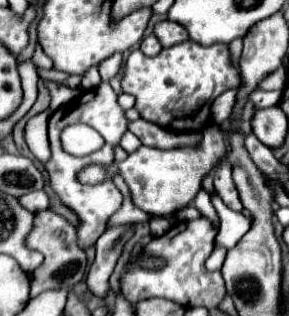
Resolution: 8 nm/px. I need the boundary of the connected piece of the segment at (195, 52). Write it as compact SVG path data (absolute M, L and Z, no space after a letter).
M193 41L161 49L155 57L131 51L123 67L123 91L133 95L135 109L143 119L171 131L201 131L211 119L209 107L225 89L239 87L239 75L229 63L229 49L223 43L203 47Z

